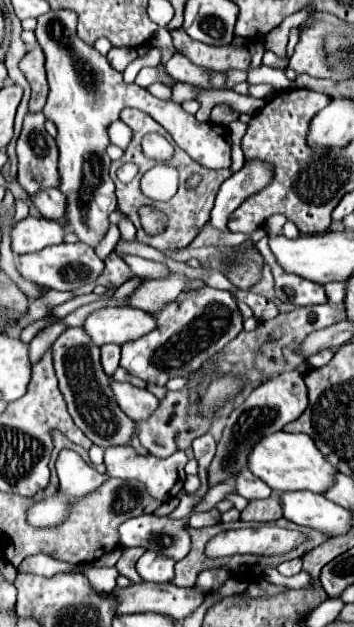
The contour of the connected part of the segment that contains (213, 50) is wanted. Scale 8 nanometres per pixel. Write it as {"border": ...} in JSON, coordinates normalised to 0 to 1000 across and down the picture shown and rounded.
{"border":[[[517,45],[489,48],[489,70],[494,77],[523,86],[545,102],[579,105],[596,112],[698,112],[703,108],[703,80],[698,73],[585,73],[573,67],[540,64]]]}

